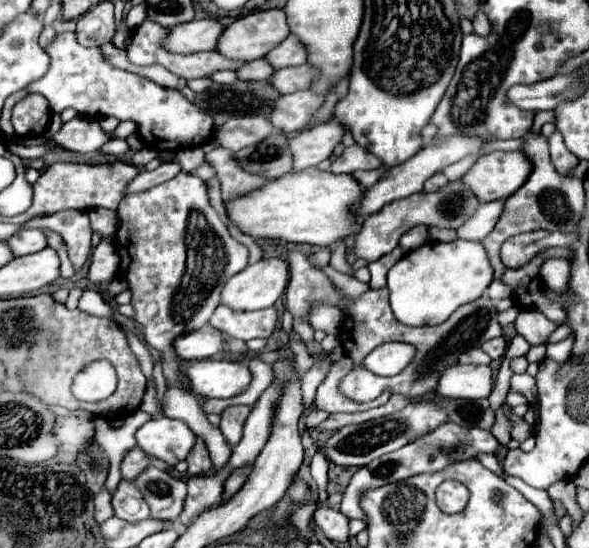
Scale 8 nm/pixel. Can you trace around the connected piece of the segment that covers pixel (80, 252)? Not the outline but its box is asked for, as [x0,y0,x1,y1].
[23,211,91,269]

